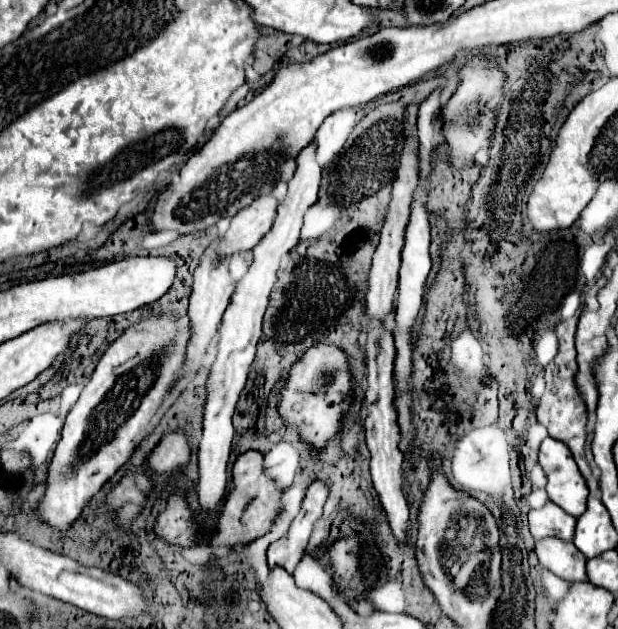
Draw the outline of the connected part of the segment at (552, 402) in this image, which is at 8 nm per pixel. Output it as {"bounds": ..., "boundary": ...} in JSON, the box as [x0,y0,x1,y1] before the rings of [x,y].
{"bounds":[536,315,598,495],"boundary":[[[578,315],[564,319],[558,323],[556,327],[556,335],[558,335],[558,355],[546,365],[544,369],[544,379],[546,379],[546,391],[544,397],[536,409],[536,417],[538,421],[548,429],[548,435],[566,443],[568,449],[574,455],[574,461],[582,473],[582,477],[586,479],[586,485],[590,489],[592,495],[596,495],[598,491],[598,481],[592,477],[590,467],[584,459],[584,443],[586,443],[586,405],[574,385],[574,373],[576,373],[576,349],[574,349],[574,331],[576,331],[576,323],[578,323]]]}

